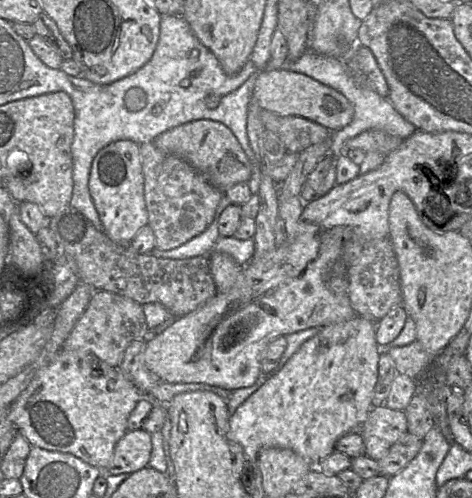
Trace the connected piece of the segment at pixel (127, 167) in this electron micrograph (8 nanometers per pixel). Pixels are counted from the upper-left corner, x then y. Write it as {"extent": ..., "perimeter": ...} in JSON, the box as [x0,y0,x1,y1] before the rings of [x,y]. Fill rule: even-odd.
{"extent":[88,140,148,245],"perimeter":[[[119,140],[102,148],[92,161],[88,187],[102,223],[103,232],[112,241],[118,244],[129,245],[139,230],[148,224],[139,145],[131,140]]]}

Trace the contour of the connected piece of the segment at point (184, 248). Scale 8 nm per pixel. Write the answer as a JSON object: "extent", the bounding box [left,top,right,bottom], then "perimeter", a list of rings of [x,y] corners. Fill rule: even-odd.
{"extent":[149,195,231,259],"perimeter":[[[226,195],[221,198],[218,207],[215,212],[212,223],[199,235],[192,238],[183,245],[171,249],[160,250],[154,248],[149,254],[157,258],[169,258],[169,259],[186,259],[197,256],[208,256],[212,252],[212,248],[220,237],[218,232],[218,220],[223,210],[231,204],[231,201]]]}

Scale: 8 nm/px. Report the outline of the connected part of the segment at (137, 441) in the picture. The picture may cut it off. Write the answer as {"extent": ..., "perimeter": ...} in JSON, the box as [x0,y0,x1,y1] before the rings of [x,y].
{"extent":[105,428,152,474],"perimeter":[[[140,428],[128,430],[116,443],[113,458],[105,474],[134,473],[148,466],[152,452],[151,434]]]}

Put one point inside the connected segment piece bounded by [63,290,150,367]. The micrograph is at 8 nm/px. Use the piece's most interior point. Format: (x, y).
(111, 322)

